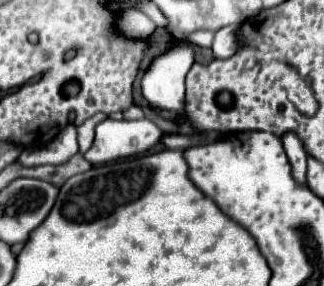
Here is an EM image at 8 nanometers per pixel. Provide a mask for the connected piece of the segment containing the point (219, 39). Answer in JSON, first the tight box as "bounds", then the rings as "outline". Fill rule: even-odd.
{"bounds":[213,24,239,58],"outline":[[[233,24],[233,26],[225,26],[221,30],[215,32],[215,40],[213,40],[213,54],[215,58],[229,58],[237,52],[237,44],[239,44],[239,38],[237,38],[237,32],[239,32],[239,26]]]}

